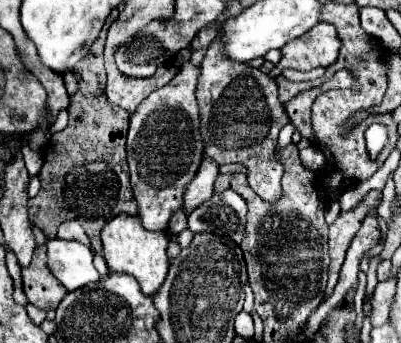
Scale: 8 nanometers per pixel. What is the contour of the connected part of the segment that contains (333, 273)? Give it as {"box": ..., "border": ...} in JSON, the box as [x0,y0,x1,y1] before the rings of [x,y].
{"box":[325,190,381,298],"border":[[[371,190],[365,200],[351,212],[341,212],[339,218],[335,220],[335,224],[329,228],[329,256],[331,256],[331,266],[329,266],[329,282],[327,282],[327,290],[325,290],[325,298],[333,294],[333,288],[337,284],[339,278],[339,270],[343,266],[345,260],[345,250],[351,244],[353,236],[359,230],[359,222],[367,216],[367,212],[375,206],[379,206],[381,202],[381,192]]]}

